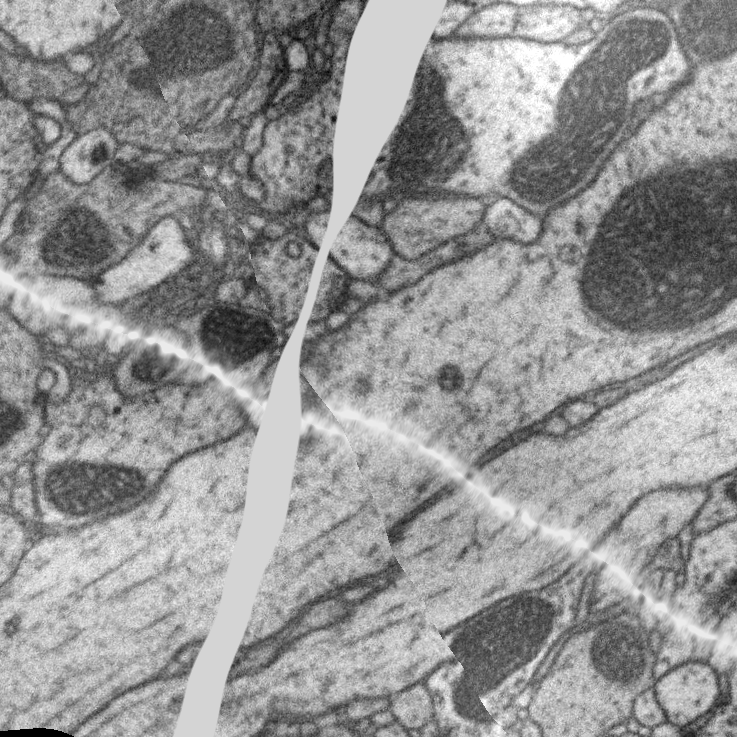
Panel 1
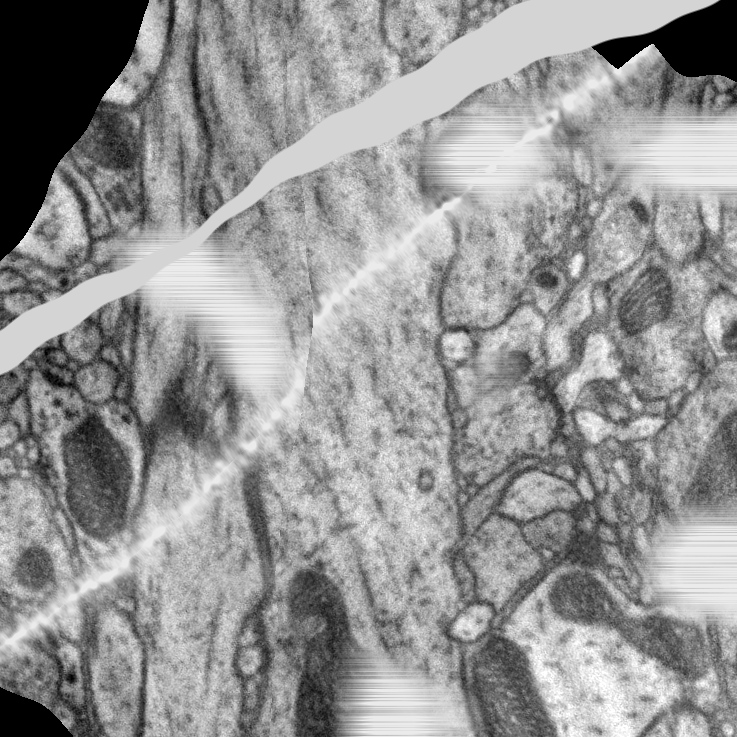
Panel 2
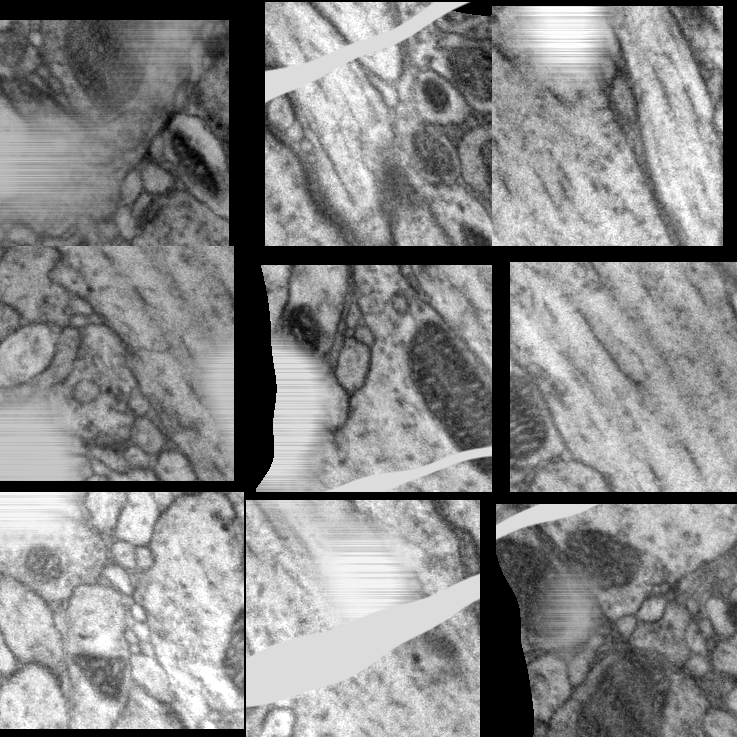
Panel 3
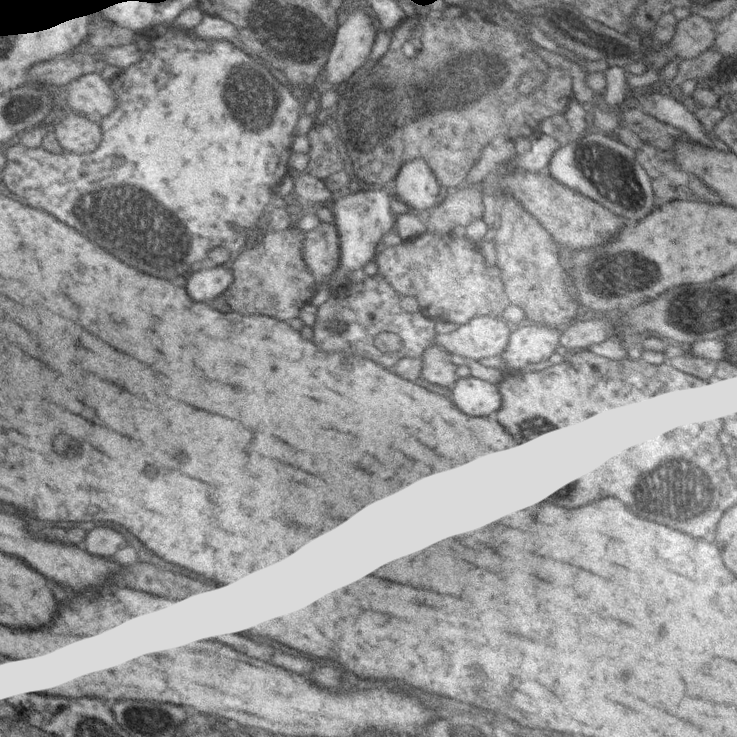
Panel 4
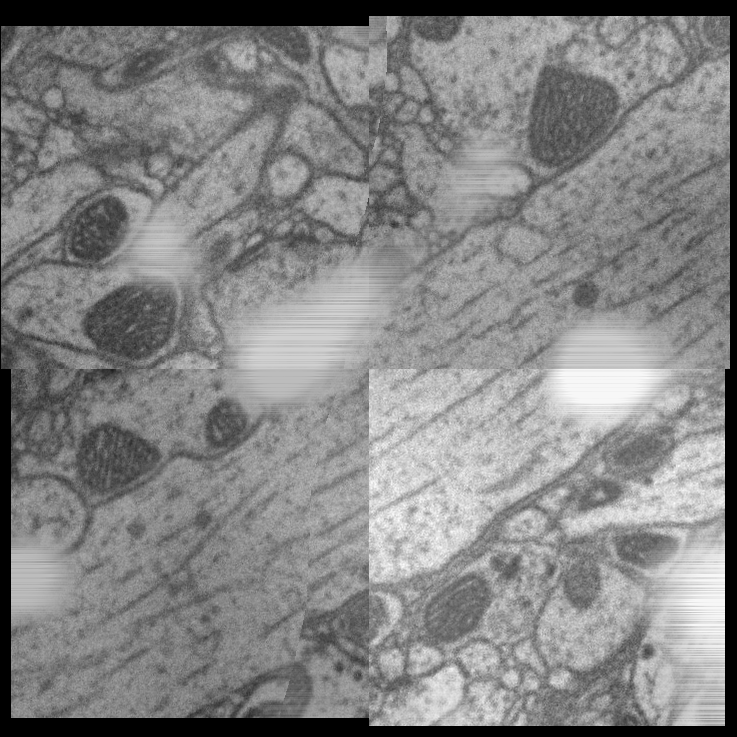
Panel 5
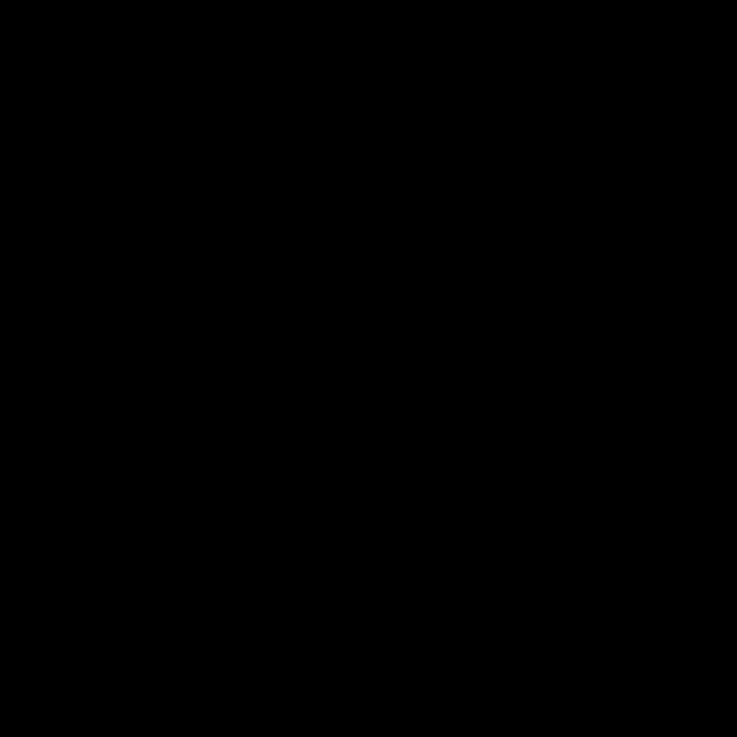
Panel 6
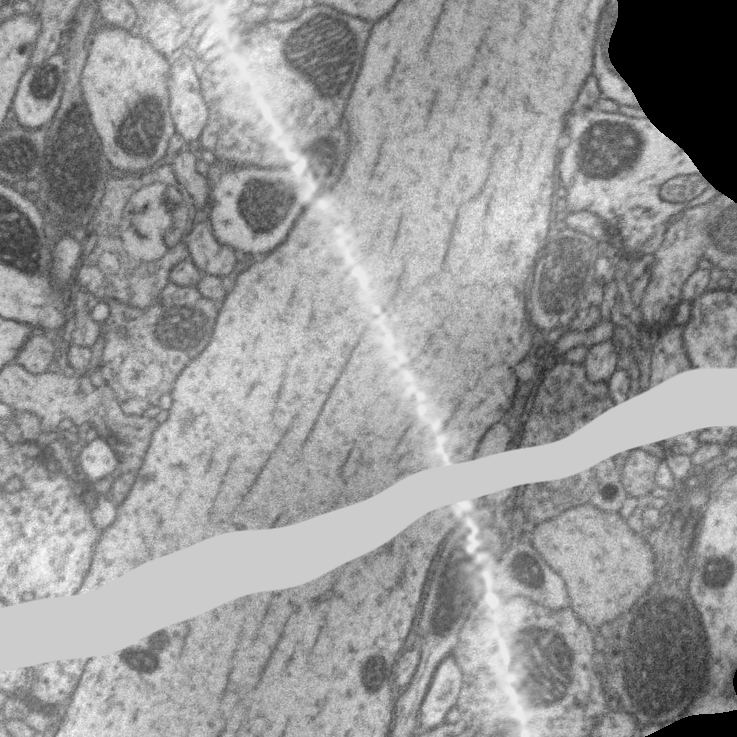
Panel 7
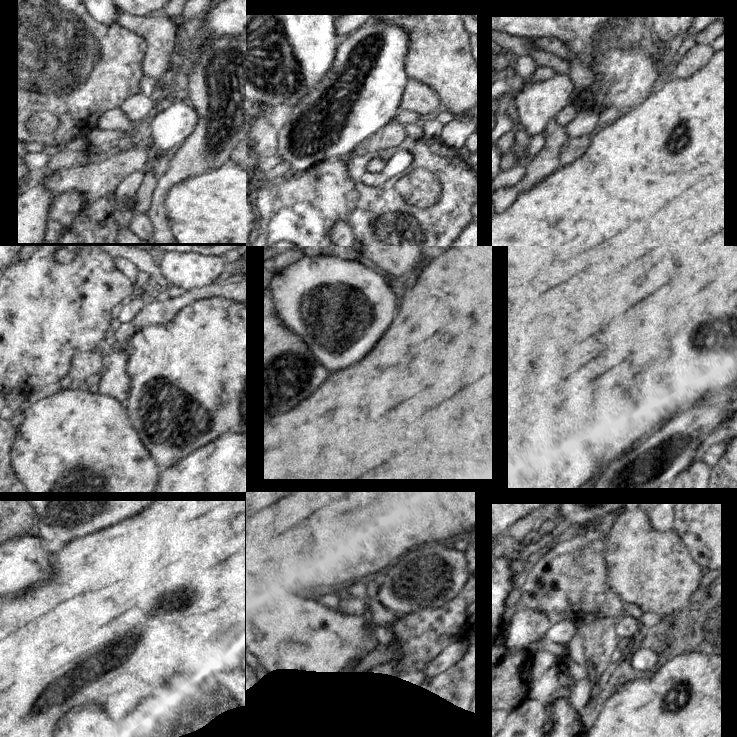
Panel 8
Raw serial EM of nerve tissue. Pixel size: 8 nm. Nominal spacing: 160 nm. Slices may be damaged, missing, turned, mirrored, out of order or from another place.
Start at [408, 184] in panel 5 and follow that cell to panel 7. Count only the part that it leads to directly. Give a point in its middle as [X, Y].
[55, 396]

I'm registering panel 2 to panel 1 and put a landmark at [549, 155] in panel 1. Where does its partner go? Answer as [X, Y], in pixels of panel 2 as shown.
[501, 693]

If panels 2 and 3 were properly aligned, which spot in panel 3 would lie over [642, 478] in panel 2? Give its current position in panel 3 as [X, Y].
[710, 696]

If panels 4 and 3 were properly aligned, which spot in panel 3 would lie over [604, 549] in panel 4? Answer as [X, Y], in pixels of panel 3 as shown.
[561, 351]

